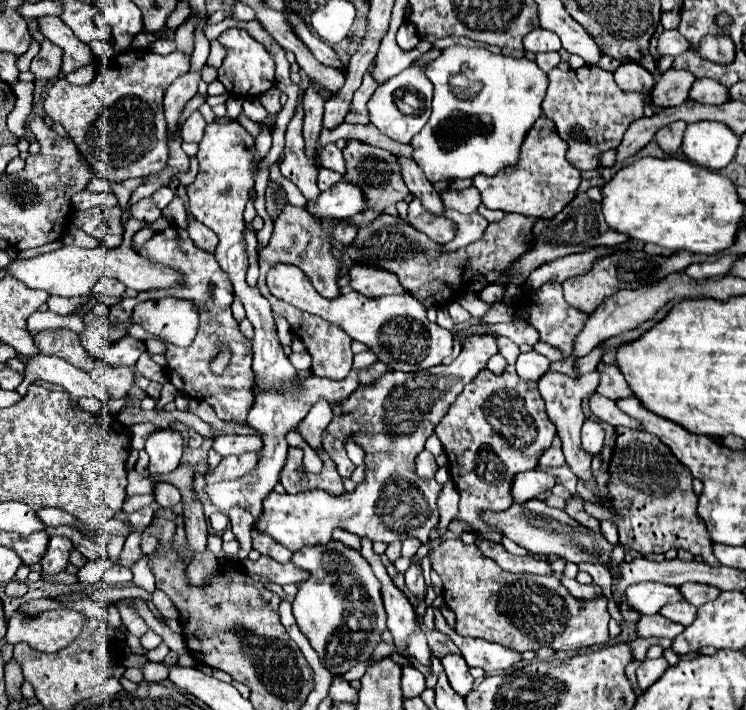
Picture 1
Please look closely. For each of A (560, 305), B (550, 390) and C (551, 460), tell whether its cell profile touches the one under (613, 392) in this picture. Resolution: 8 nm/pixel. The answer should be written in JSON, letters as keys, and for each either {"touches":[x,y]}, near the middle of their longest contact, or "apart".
{"A":"apart","B":{"touches":[598,382]},"C":"apart"}

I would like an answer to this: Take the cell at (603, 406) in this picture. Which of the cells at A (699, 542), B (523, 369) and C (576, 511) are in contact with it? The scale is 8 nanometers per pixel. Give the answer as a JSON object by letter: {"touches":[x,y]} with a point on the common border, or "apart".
{"A":{"touches":[628,427]},"B":"apart","C":"apart"}

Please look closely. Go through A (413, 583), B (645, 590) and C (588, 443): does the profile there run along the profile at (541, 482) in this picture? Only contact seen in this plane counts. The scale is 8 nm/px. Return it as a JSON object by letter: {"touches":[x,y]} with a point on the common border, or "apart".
{"A":"apart","B":"apart","C":"apart"}

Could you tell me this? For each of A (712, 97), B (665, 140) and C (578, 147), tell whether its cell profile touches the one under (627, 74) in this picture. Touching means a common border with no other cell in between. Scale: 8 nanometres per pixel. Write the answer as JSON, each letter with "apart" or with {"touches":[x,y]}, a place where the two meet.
{"A":"apart","B":"apart","C":{"touches":[624,90]}}

